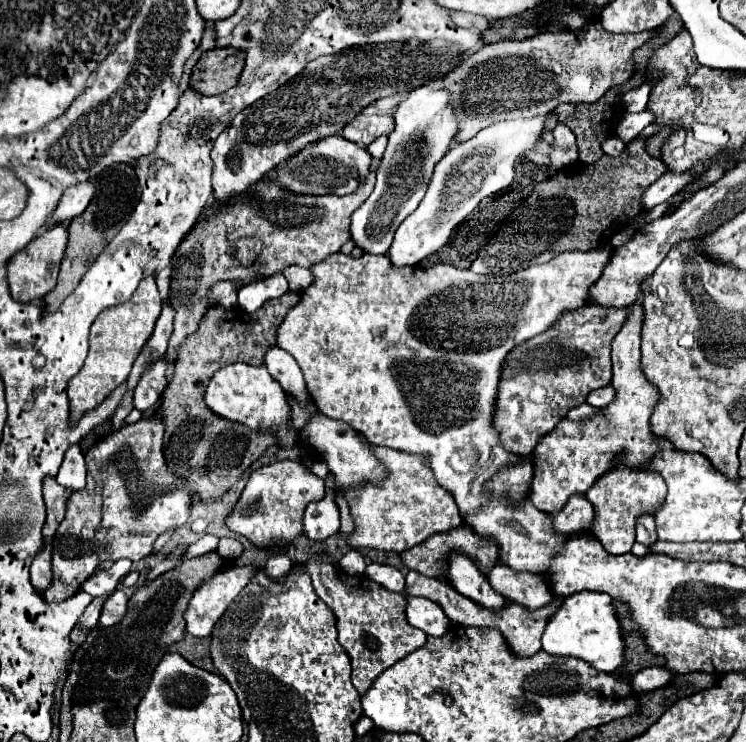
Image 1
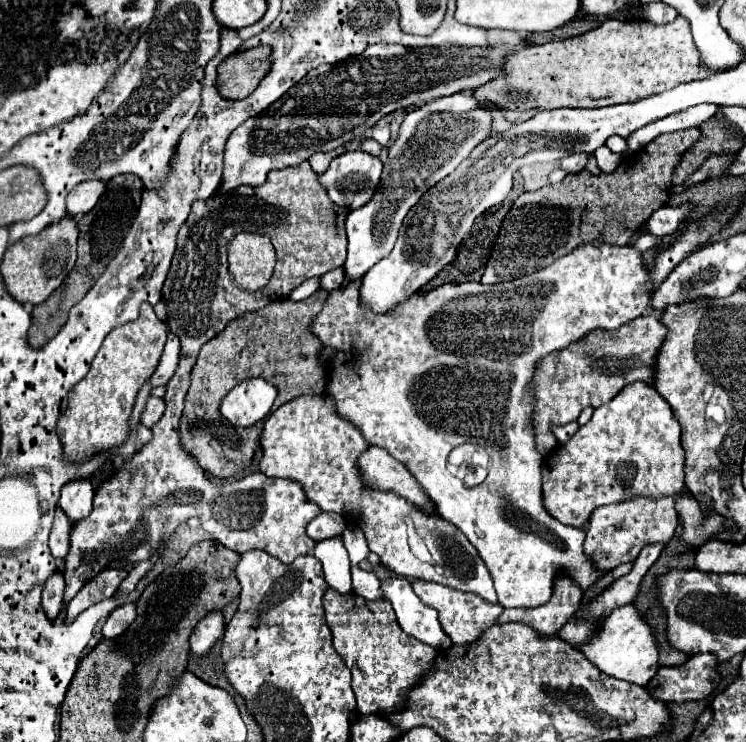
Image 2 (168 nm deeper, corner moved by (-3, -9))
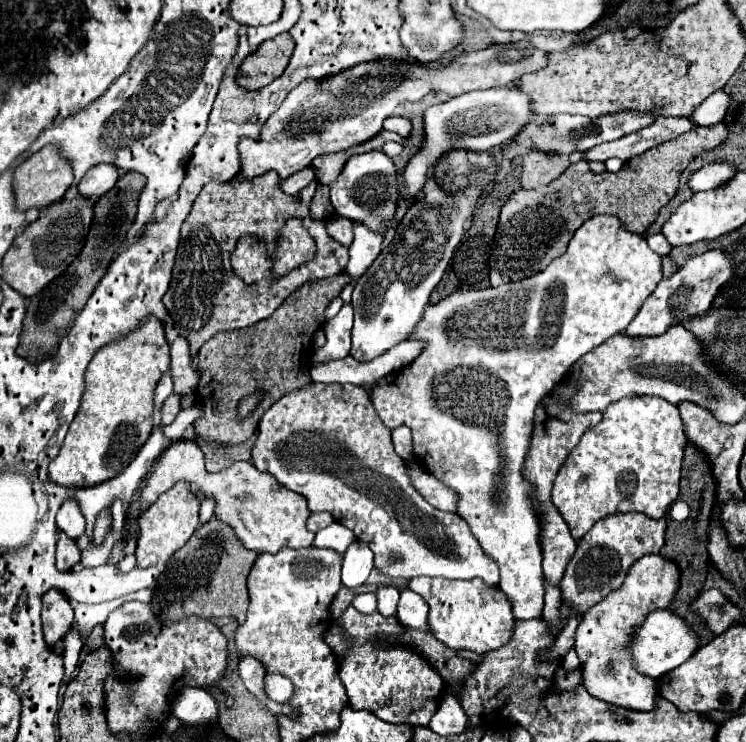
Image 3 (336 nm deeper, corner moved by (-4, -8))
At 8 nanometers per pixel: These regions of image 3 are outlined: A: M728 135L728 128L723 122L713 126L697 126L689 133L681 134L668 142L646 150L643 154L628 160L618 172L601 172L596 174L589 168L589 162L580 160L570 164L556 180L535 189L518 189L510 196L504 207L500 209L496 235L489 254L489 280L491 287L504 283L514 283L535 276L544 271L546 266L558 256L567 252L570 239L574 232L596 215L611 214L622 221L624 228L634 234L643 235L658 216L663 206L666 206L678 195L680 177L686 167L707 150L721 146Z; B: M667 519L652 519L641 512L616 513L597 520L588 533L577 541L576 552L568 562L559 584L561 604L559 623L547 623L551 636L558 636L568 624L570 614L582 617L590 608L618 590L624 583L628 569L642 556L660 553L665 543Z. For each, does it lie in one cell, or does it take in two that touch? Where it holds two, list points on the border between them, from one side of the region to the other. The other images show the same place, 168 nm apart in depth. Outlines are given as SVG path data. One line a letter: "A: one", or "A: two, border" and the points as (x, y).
A: one
B: one

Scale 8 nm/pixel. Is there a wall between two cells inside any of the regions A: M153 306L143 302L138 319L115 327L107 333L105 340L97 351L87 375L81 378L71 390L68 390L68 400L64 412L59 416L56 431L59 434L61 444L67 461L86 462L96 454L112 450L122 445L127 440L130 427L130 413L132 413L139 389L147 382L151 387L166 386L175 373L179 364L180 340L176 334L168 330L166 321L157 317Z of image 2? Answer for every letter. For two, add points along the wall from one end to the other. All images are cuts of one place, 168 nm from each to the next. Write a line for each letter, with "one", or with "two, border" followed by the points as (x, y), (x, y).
A: two, border (169, 331), (166, 335), (160, 357), (147, 381)

